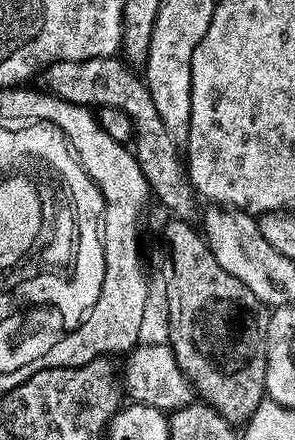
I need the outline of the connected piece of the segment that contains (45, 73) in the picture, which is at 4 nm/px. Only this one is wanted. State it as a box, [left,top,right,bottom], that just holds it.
[40,56,195,219]

